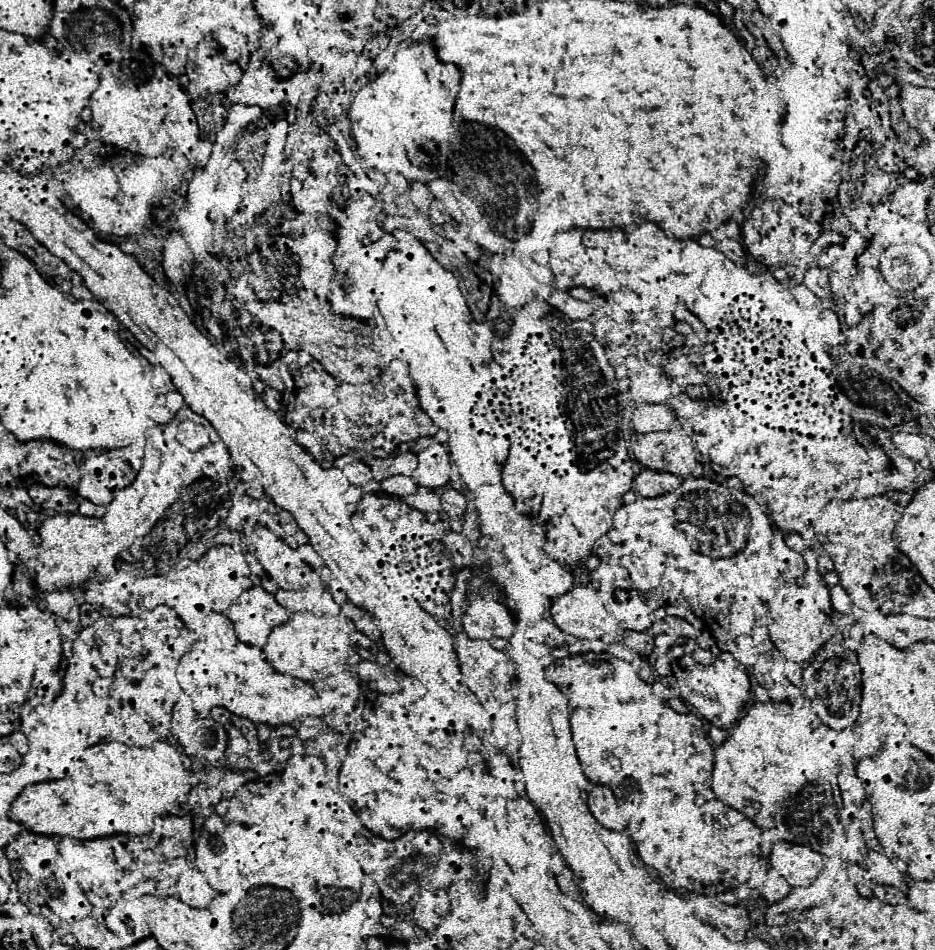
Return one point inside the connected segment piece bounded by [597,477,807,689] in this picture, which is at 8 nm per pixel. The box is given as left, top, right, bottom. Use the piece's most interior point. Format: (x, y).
(670, 545)

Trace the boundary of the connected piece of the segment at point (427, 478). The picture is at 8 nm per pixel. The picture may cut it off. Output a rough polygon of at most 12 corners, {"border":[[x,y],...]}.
{"border":[[443,445],[419,453],[417,483],[437,487],[449,477]]}

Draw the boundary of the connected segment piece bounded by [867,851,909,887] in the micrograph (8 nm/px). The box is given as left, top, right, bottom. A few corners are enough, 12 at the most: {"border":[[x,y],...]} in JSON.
{"border":[[869,851],[867,869],[875,883],[909,885],[881,851]]}

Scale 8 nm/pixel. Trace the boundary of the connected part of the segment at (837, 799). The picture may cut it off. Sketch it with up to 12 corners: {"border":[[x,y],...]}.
{"border":[[805,699],[751,705],[711,787],[775,841],[839,855],[835,733]]}

